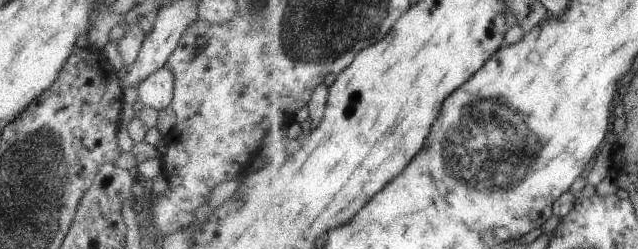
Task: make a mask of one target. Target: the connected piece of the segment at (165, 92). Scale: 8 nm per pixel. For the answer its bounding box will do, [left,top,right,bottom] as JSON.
[137,65,175,111]

